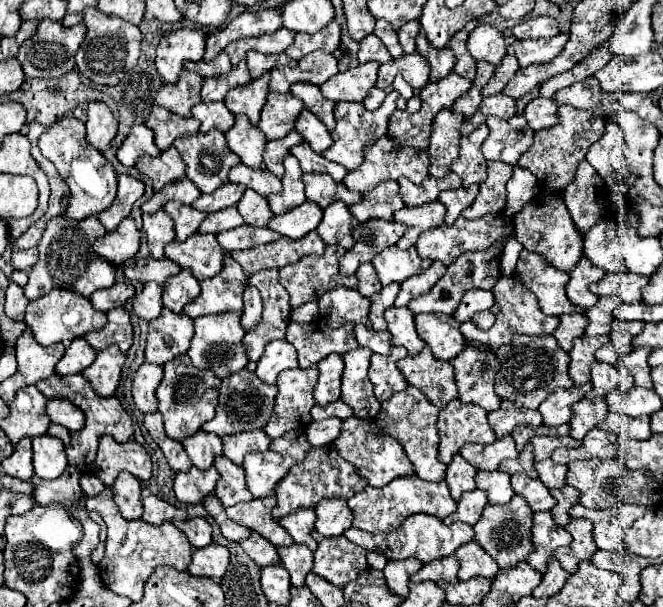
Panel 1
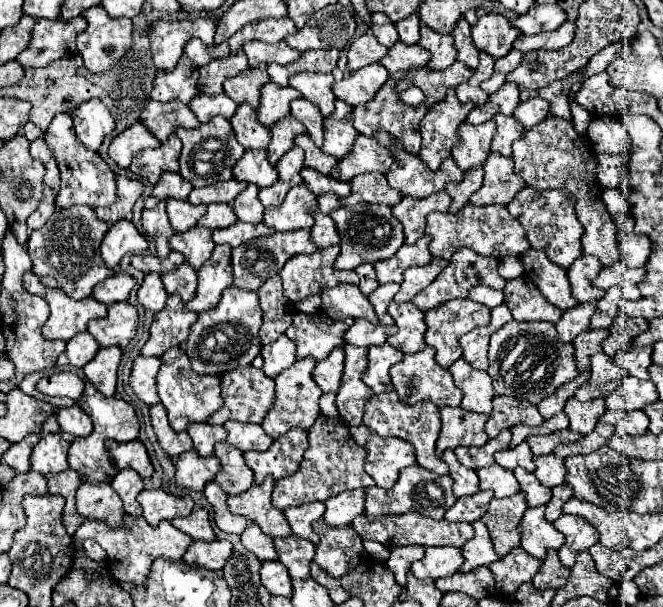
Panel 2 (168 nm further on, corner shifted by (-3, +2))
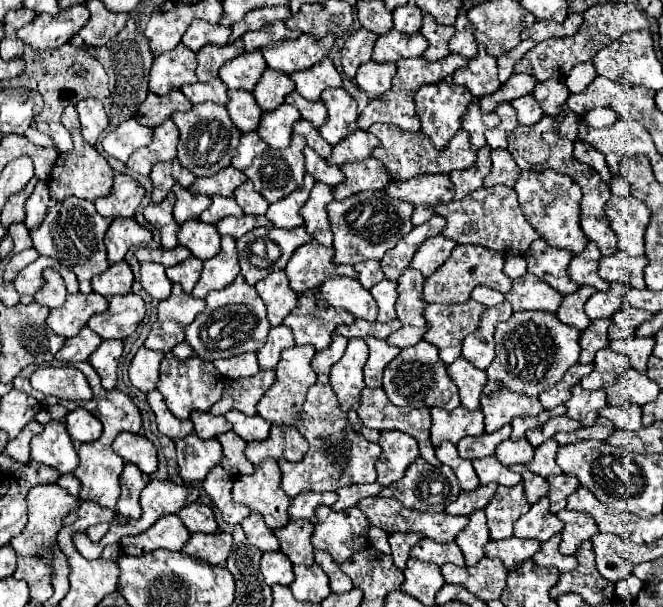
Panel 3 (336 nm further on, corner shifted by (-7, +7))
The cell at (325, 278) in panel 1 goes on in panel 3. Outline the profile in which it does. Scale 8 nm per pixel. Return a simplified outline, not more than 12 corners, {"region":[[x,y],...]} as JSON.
{"region":[[316,240],[296,248],[286,264],[298,294],[332,276],[358,278],[332,262],[334,250]]}

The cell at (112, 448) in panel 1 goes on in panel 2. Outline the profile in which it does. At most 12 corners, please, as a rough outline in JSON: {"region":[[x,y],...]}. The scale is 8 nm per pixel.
{"region":[[134,439],[108,441],[106,449],[116,471],[126,467],[152,477],[146,447]]}

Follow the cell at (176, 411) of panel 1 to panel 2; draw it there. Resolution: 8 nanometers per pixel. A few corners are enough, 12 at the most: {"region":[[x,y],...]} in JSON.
{"region":[[182,347],[162,355],[158,395],[170,427],[222,407],[220,377],[194,373]]}

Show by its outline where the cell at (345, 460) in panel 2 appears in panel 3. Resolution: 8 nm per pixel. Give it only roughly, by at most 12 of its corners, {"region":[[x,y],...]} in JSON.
{"region":[[328,384],[310,386],[294,428],[310,448],[280,460],[282,490],[376,482],[380,446],[352,430]]}

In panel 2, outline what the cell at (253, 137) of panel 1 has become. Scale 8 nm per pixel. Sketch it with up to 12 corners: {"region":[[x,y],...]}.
{"region":[[238,105],[230,125],[244,149],[268,149],[270,129]]}

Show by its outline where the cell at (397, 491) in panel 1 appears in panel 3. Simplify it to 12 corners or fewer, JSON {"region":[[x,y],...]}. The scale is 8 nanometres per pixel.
{"region":[[416,458],[380,492],[406,508],[444,512],[460,494],[448,466]]}

